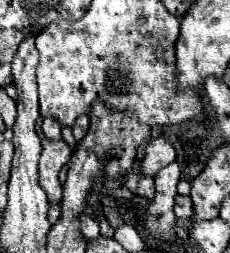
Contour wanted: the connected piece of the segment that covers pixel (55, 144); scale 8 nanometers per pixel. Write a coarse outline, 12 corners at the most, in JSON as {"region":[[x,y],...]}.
{"region":[[61,139],[41,141],[39,185],[51,225],[59,219],[59,171],[73,149]]}

